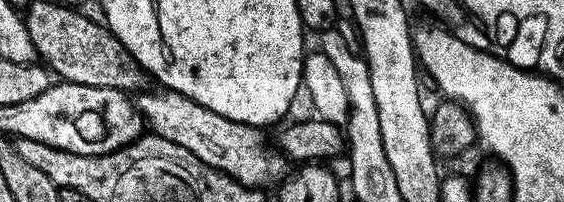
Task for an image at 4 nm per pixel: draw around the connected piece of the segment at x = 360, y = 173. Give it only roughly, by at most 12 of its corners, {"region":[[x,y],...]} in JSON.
{"region":[[339,32],[321,50],[349,93],[349,179],[395,179],[369,65]]}

